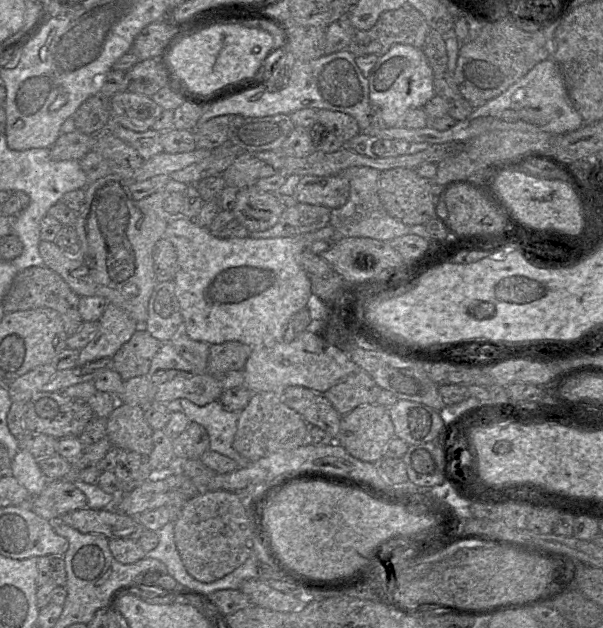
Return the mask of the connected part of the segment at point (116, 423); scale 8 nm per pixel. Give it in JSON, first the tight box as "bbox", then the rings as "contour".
{"bbox":[106,402,153,455],"contour":[[[118,402],[111,414],[106,418],[107,437],[113,447],[133,451],[142,455],[147,455],[153,449],[153,429],[149,426],[144,417],[144,410],[141,406],[130,405]]]}

